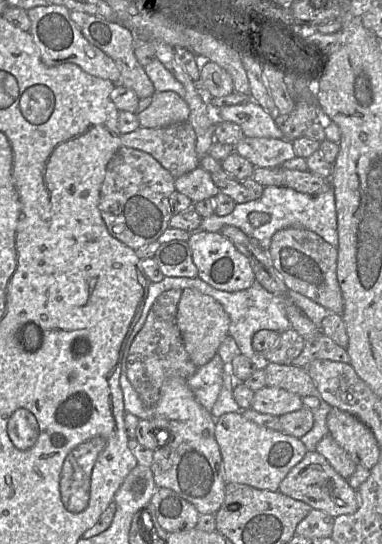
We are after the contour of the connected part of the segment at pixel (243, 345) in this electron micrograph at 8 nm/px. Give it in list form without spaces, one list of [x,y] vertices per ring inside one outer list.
[[[165,276],[160,282],[150,282],[148,296],[142,313],[148,314],[155,300],[163,292],[172,289],[184,290],[186,288],[197,289],[203,294],[211,296],[223,306],[224,310],[229,315],[229,335],[227,335],[218,349],[218,354],[223,361],[223,384],[218,399],[214,403],[210,412],[215,419],[226,413],[239,412],[241,409],[233,397],[233,388],[237,382],[232,374],[232,360],[239,354],[243,354],[251,359],[258,359],[257,354],[259,353],[257,353],[252,346],[252,337],[259,330],[273,330],[281,333],[291,328],[285,311],[285,299],[278,298],[270,293],[256,280],[252,286],[246,290],[228,292],[214,288],[199,277],[187,278]]]

